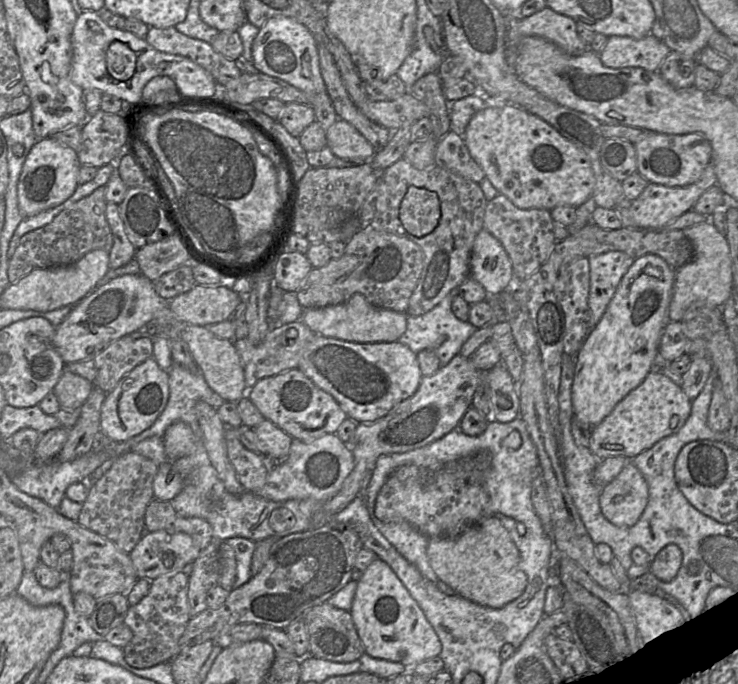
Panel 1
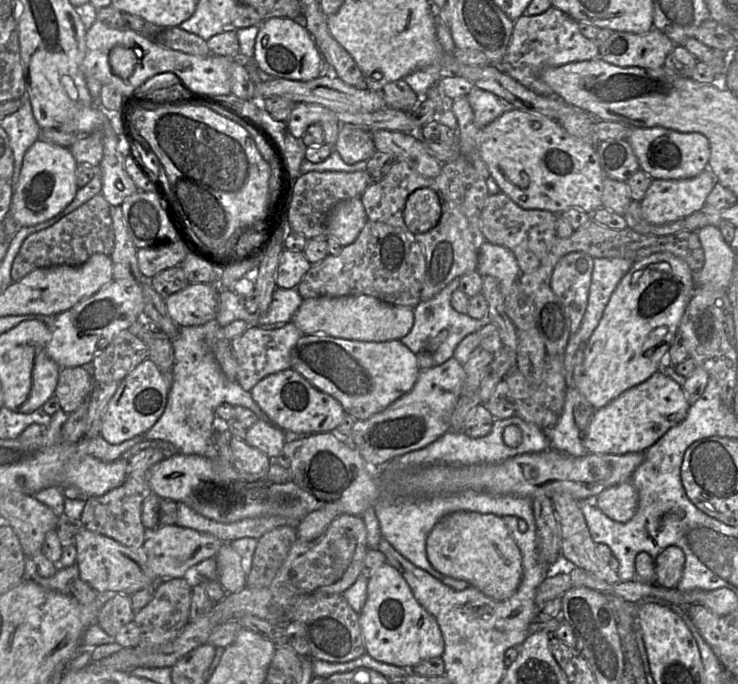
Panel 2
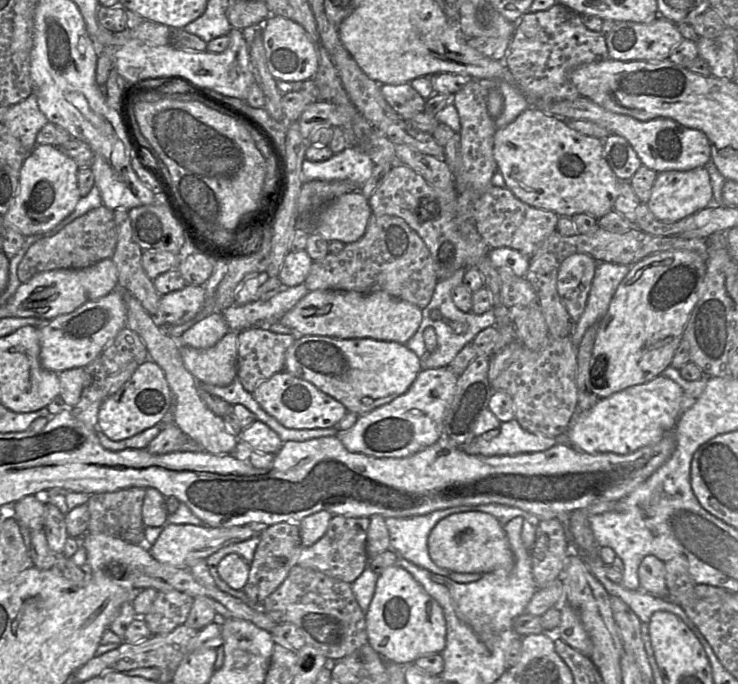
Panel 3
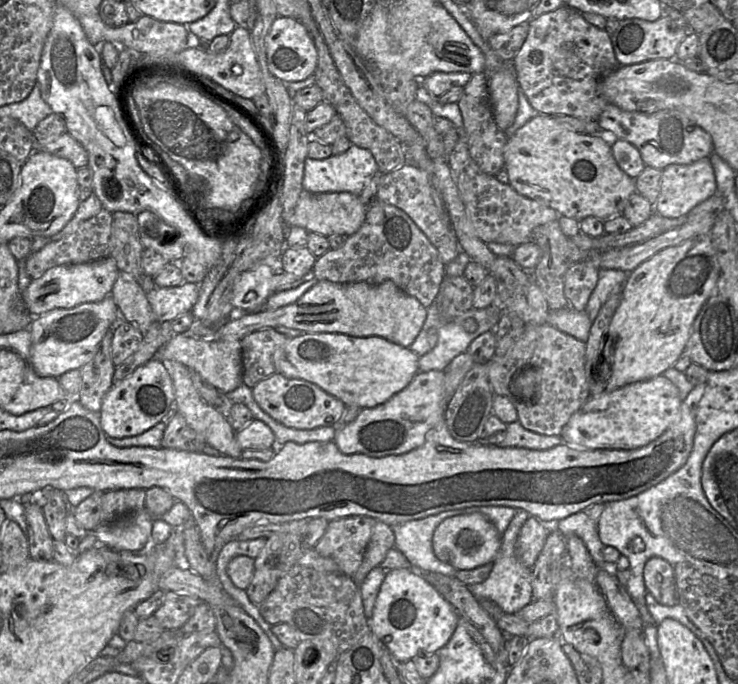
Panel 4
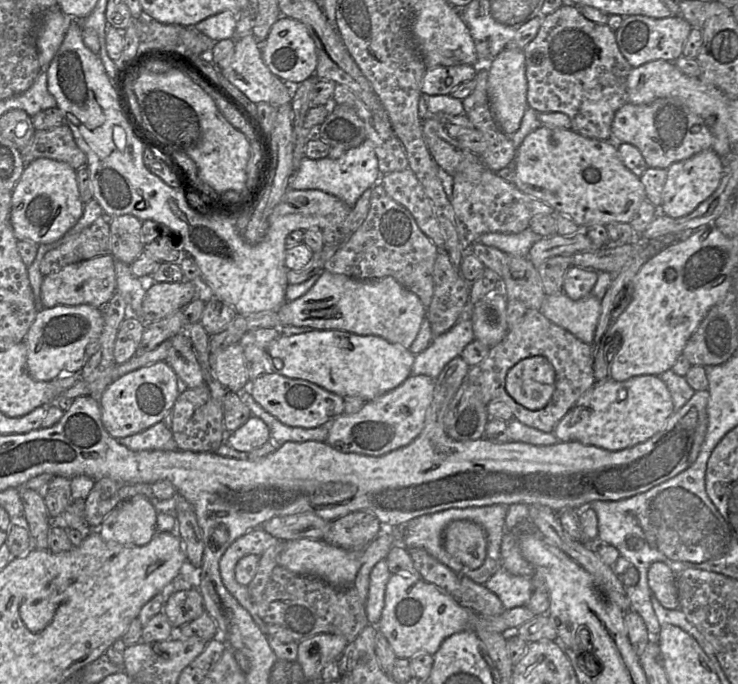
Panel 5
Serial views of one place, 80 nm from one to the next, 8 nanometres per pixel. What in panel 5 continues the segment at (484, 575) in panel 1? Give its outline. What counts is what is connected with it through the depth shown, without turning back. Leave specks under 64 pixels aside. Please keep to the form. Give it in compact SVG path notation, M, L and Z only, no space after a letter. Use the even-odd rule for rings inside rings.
M455 520L443 532L447 553L469 569L479 568L487 557L487 536L482 526L469 520Z

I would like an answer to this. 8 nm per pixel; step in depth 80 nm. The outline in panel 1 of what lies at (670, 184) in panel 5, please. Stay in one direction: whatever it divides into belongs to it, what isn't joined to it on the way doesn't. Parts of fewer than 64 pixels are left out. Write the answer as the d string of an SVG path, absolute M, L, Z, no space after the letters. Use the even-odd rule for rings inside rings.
M710 162L701 177L687 186L669 187L662 184L649 183L641 195L632 201L631 212L635 227L645 230L661 230L686 212L693 209L700 196L709 188L717 185L717 175Z

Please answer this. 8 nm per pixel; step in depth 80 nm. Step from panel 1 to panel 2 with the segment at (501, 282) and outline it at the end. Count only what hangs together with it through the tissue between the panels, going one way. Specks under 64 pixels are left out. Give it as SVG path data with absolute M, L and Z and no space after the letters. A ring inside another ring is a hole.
M487 241L480 247L476 271L481 276L492 276L499 282L516 281L522 274L510 250Z

